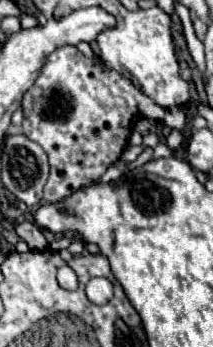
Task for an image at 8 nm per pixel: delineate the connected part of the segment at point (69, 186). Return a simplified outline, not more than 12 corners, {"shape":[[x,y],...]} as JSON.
{"shape":[[75,45],[23,97],[23,135],[59,203],[165,109]]}

